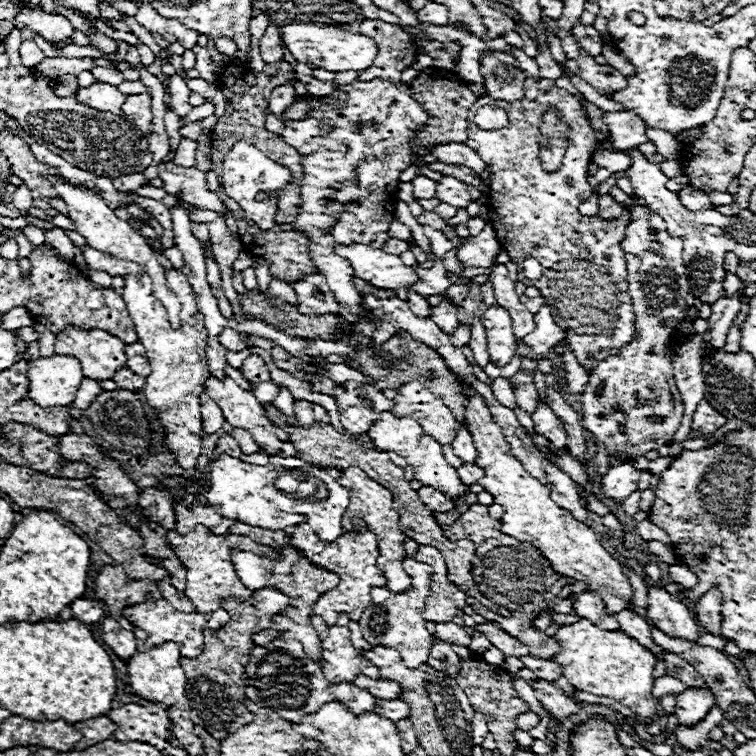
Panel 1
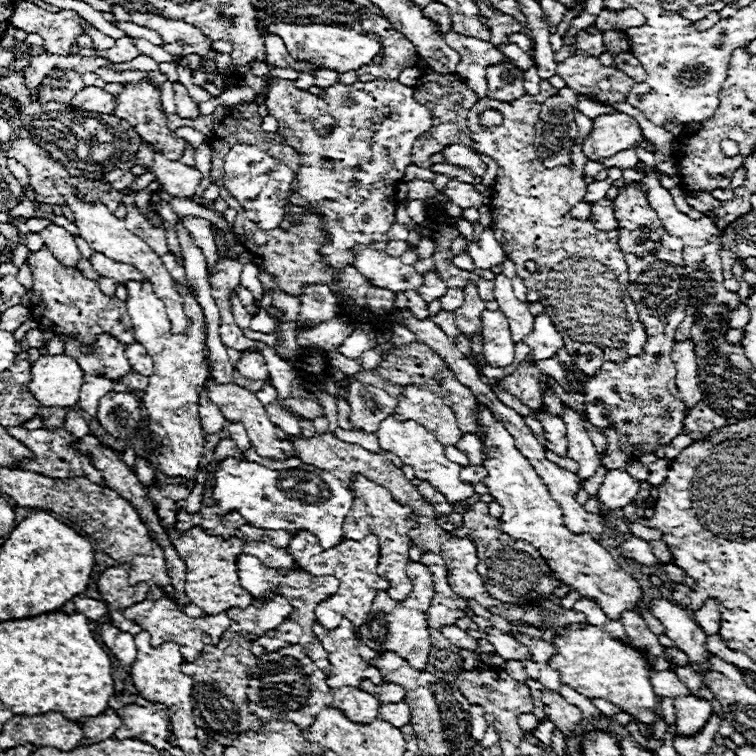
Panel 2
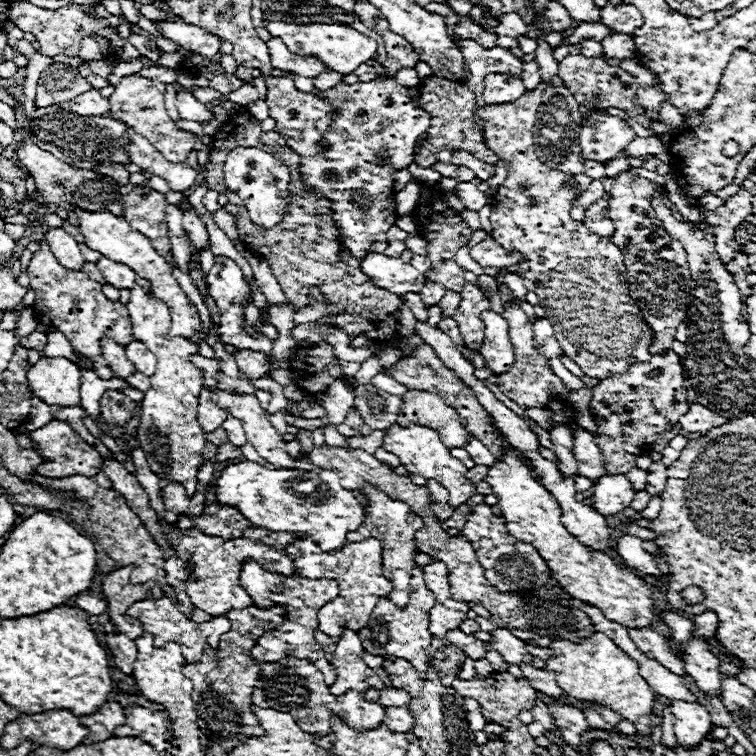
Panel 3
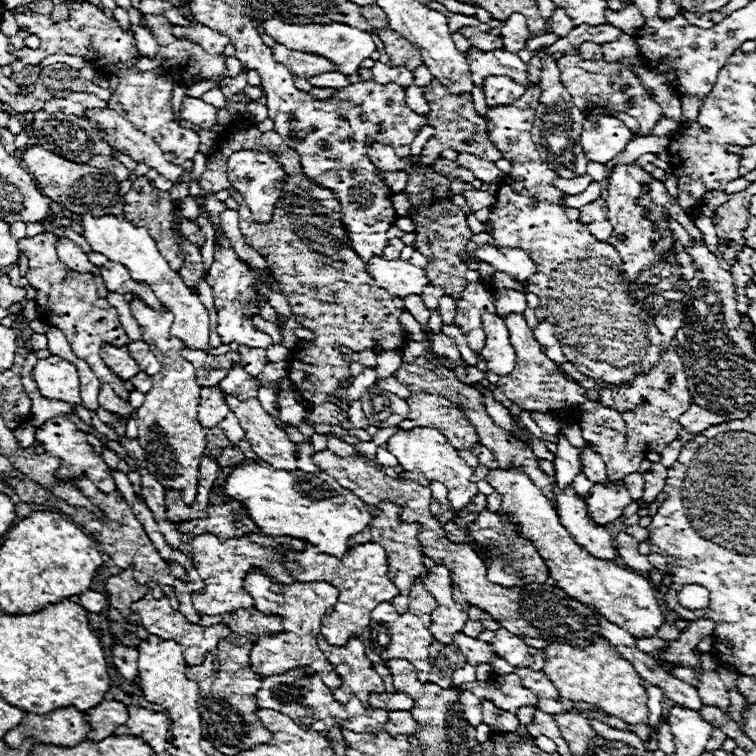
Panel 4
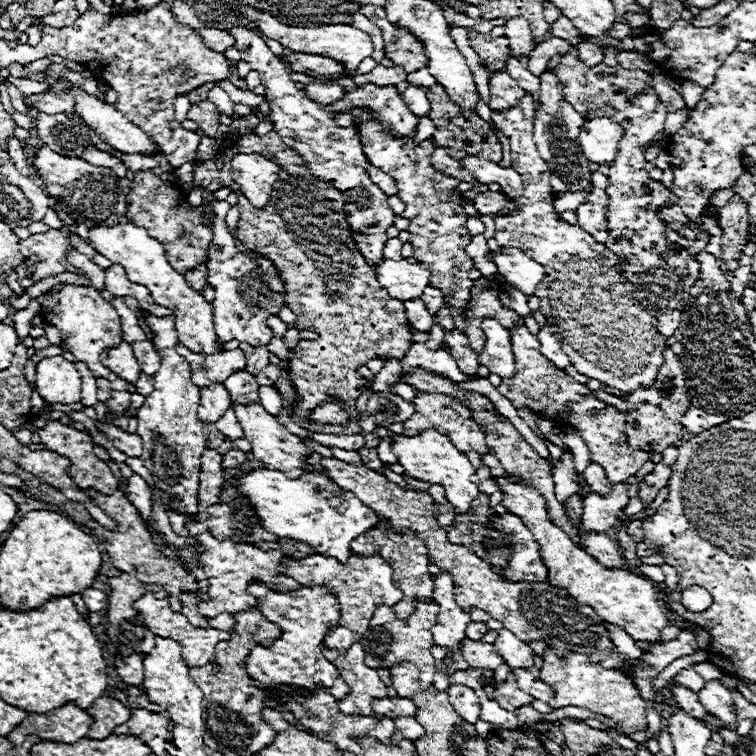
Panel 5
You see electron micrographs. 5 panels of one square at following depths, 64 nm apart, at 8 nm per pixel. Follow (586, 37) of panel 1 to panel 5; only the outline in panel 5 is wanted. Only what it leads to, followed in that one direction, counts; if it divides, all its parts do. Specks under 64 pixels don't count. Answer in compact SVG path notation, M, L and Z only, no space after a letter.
M582 42L578 46L578 58L586 64L586 66L596 66L602 62L604 54L602 54L602 48L592 44L592 42Z

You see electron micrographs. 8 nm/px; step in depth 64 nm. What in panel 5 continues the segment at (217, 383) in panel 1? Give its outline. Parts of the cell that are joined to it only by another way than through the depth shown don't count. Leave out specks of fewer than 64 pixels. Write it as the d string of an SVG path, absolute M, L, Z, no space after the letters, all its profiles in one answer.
M232 402L232 406L234 406L234 412L236 412L236 416L238 416L238 420L240 420L242 428L244 428L244 438L252 444L252 454L254 454L256 460L264 462L272 470L280 470L280 472L284 473L292 472L296 468L302 468L302 460L306 456L310 456L310 448L306 448L304 442L298 436L290 434L278 422L276 416L268 414L258 402L250 404L250 406L242 406L242 404Z

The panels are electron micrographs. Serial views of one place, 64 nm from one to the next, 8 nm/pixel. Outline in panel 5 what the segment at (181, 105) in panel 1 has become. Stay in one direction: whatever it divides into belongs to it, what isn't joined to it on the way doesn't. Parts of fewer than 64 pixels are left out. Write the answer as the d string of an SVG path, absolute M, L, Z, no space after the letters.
M204 100L204 102L190 106L188 120L196 122L206 136L214 138L216 132L218 132L218 126L220 126L220 110L212 102Z

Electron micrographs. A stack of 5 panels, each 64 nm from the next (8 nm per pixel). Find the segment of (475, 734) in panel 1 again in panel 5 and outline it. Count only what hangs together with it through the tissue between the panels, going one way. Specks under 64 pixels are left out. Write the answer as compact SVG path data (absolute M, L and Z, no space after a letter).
M452 684L446 688L446 692L452 700L452 706L456 708L456 712L460 712L460 716L464 716L464 720L468 720L470 724L476 724L480 720L480 698L472 688Z

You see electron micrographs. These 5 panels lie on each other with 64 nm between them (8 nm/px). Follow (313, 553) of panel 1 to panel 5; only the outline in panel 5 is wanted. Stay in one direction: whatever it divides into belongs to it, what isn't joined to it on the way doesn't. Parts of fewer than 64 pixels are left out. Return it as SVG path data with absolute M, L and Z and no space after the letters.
M312 554L302 560L284 556L278 572L292 576L302 586L332 588L332 592L336 594L336 598L340 602L340 618L338 618L338 626L334 630L326 632L324 644L328 644L328 648L336 648L340 652L348 650L354 642L360 642L360 638L368 630L370 618L378 606L382 606L382 604L394 606L396 602L402 600L402 590L396 588L394 580L392 580L392 566L386 564L386 560L380 554L374 554L374 556L354 554L344 564L330 556L322 556L322 554Z

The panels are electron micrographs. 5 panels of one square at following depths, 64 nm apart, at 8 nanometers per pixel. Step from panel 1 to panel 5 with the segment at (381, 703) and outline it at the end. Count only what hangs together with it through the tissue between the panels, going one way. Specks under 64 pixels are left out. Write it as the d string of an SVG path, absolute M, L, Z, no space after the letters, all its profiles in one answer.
M398 716L394 718L394 734L398 736L398 740L418 740L424 736L424 728L416 722L414 716Z

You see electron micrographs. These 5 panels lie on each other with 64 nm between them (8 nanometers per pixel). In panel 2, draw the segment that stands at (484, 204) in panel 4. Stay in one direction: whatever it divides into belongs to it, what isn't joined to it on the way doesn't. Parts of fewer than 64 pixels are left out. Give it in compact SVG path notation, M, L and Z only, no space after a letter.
M448 180L448 184L444 186L442 194L456 206L460 206L462 210L464 208L480 208L484 204L484 196L478 194L474 190L472 184L466 184L466 182L458 182L458 180Z

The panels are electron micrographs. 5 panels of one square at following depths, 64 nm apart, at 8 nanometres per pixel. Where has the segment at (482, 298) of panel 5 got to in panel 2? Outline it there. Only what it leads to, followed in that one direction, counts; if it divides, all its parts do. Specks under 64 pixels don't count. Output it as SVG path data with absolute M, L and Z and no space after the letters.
M470 282L464 288L464 304L454 312L460 332L464 332L468 338L472 338L476 332L480 332L482 330L480 312L484 312L484 310L486 310L486 302L480 300L476 284Z

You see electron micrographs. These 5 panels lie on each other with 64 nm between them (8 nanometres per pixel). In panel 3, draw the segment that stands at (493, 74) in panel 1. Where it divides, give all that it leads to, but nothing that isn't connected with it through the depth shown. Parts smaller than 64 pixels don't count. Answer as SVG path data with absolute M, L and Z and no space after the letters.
M488 74L484 80L486 104L504 104L518 100L526 88L516 74Z

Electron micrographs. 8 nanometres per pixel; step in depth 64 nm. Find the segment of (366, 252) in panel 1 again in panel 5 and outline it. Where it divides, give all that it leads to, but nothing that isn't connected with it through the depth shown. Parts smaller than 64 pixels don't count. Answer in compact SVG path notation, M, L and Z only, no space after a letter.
M380 260L374 266L374 272L380 286L386 288L392 298L402 302L420 298L424 288L430 284L430 270L420 264L410 264L408 260Z

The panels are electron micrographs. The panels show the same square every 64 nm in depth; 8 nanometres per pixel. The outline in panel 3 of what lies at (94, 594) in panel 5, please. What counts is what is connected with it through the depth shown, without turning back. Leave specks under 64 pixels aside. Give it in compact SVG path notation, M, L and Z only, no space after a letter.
M90 594L76 596L76 606L82 608L84 612L88 612L90 616L100 616L102 612L106 612L106 600L102 600L98 596L90 596Z

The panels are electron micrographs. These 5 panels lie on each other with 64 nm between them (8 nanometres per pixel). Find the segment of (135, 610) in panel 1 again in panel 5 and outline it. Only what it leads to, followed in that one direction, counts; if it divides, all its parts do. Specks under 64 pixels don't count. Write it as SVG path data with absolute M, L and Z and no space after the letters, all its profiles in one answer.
M152 592L144 594L140 600L136 600L136 604L132 604L134 610L144 618L144 626L150 630L150 632L156 632L156 636L162 636L162 638L172 638L176 640L178 644L182 644L182 656L186 660L186 664L190 668L194 666L204 666L208 662L214 662L214 648L218 642L222 640L230 640L230 632L226 630L216 630L216 628L196 628L192 626L184 614L180 612L172 612L170 610L170 604L168 604L168 598L164 600L158 600L154 598Z

